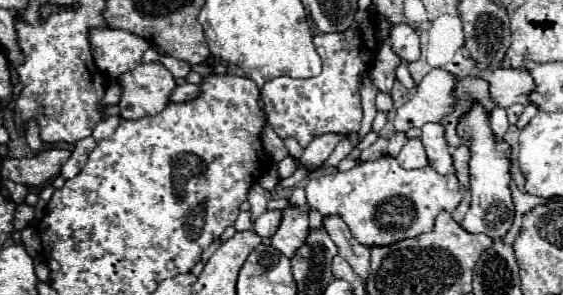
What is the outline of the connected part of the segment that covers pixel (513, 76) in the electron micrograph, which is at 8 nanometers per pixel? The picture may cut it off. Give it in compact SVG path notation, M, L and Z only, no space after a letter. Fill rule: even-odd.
M494 69L492 73L480 73L490 83L490 95L496 105L510 107L514 103L530 105L530 93L534 91L534 79L528 71L520 69Z

